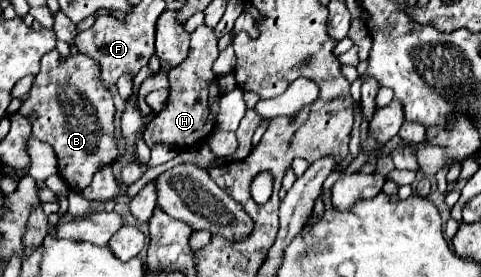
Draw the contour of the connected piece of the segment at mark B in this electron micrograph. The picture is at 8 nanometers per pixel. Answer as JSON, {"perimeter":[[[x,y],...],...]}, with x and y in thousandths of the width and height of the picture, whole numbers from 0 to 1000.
{"perimeter":[[[116,177],[96,191],[83,264],[71,278],[62,350],[42,379],[37,408],[50,422],[75,408],[67,487],[112,538],[121,567],[121,632],[150,690],[170,690],[208,603],[254,574],[245,495],[237,487],[233,343],[208,292],[208,235],[170,191],[154,191],[141,213],[129,213]]]}

